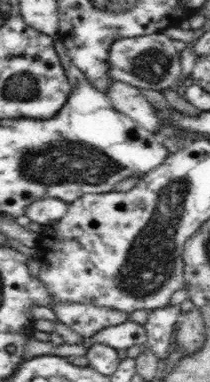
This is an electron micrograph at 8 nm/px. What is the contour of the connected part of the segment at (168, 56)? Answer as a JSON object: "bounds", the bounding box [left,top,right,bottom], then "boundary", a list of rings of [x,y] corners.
{"bounds":[109,32,181,91],"boundary":[[[162,32],[139,37],[123,37],[109,49],[110,77],[114,81],[143,90],[163,91],[171,88],[181,75],[180,53],[173,46],[173,40]]]}

